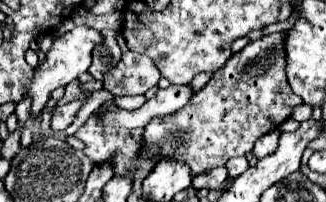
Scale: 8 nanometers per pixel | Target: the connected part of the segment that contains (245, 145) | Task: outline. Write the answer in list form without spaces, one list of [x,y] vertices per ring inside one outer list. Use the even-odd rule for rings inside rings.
[[[286,32],[268,34],[258,38],[256,42],[246,44],[238,54],[212,74],[210,82],[194,92],[190,104],[182,108],[182,112],[174,112],[174,116],[162,116],[144,126],[142,134],[142,156],[134,160],[134,166],[142,164],[154,148],[158,148],[158,156],[154,162],[174,158],[190,166],[192,176],[208,172],[212,168],[224,166],[232,156],[244,156],[252,152],[254,142],[278,128],[286,118],[290,118],[292,110],[302,104],[302,98],[292,92],[286,80]]]

